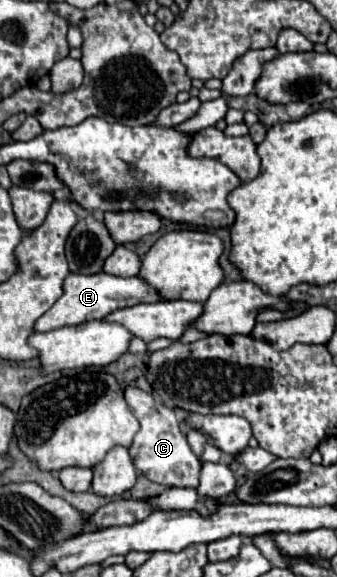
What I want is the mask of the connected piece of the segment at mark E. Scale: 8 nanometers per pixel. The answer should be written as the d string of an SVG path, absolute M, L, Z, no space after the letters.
M106 272L94 274L94 276L78 276L78 274L70 274L64 280L64 294L62 298L46 312L46 316L42 316L36 324L36 332L48 332L48 330L56 330L62 326L76 326L88 320L98 320L98 318L106 318L108 314L112 314L114 310L120 308L130 308L136 304L144 304L144 302L160 302L164 300L160 296L158 290L154 290L148 282L144 282L140 276L134 278L120 278L120 276L112 276Z

